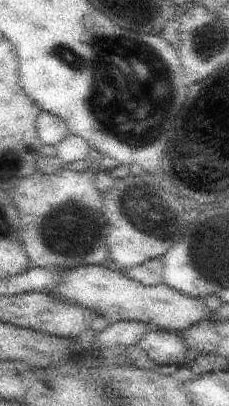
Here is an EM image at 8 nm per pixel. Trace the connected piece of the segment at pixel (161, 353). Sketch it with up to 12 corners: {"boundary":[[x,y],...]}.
{"boundary":[[150,329],[136,345],[157,365],[186,364],[186,340]]}

